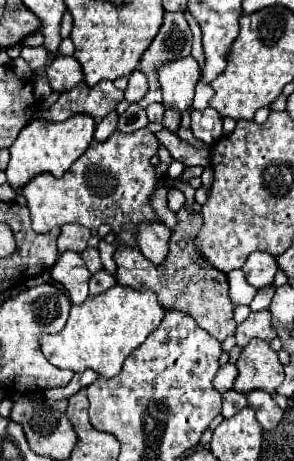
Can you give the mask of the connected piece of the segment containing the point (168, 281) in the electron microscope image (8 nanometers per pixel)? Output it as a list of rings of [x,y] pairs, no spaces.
[[[183,205],[177,213],[177,225],[171,231],[169,239],[169,253],[161,265],[153,265],[149,259],[143,257],[143,253],[137,247],[129,245],[117,245],[115,249],[115,263],[117,263],[117,283],[121,287],[131,287],[131,289],[151,289],[157,293],[159,303],[165,309],[177,309],[185,311],[191,315],[197,325],[205,331],[209,331],[217,341],[223,341],[225,337],[235,333],[235,321],[233,321],[233,303],[227,295],[227,275],[217,271],[197,249],[195,237],[203,225],[203,215],[187,209]]]

